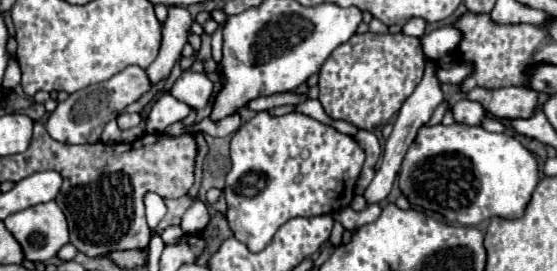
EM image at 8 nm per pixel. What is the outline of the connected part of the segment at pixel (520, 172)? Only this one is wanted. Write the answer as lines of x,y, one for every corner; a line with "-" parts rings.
453,123
449,127
445,125
421,127
399,171
401,191
407,195
413,207
435,211
443,215
449,223
461,225
477,225
483,219
491,219
493,215
503,219
519,219
525,213
537,183
539,183
539,161
515,137
505,133
489,133
481,127
469,127
459,123

